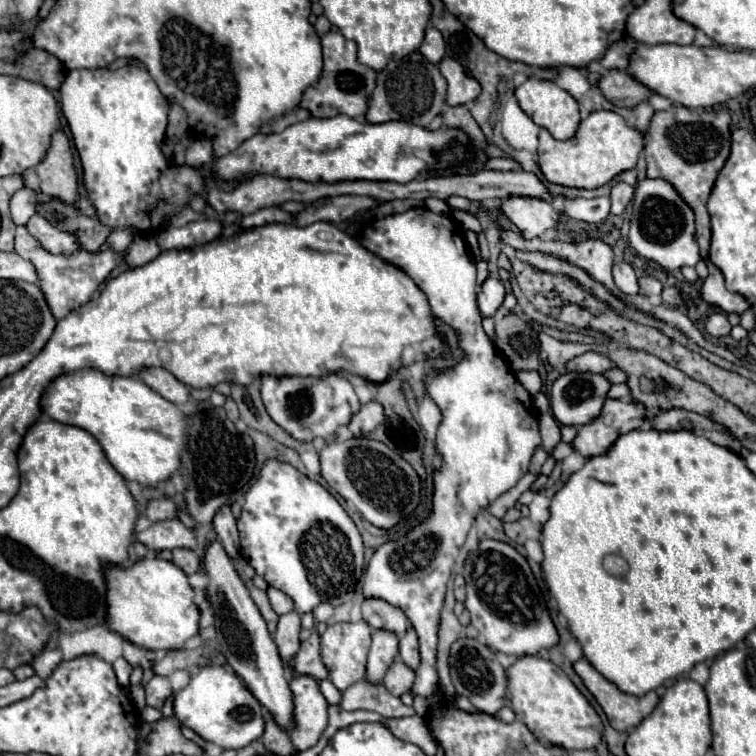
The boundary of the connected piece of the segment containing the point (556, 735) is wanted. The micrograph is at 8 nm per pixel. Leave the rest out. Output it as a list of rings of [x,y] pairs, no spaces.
[[[529,655],[529,657],[519,657],[513,667],[507,669],[509,675],[509,701],[513,705],[513,711],[521,723],[529,727],[529,731],[541,741],[543,745],[557,745],[563,749],[595,749],[601,743],[603,735],[603,721],[595,713],[593,705],[585,699],[585,695],[569,681],[569,677],[551,661],[539,657],[539,655]]]

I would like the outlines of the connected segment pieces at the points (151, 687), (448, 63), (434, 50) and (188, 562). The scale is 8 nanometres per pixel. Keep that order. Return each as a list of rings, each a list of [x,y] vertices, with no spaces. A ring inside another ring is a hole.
[[[155,675],[149,681],[149,685],[145,687],[145,693],[147,693],[147,705],[151,705],[155,709],[161,709],[163,703],[173,697],[173,687],[171,687],[171,683],[169,683],[167,677]]]
[[[445,57],[439,63],[441,75],[447,79],[449,89],[447,89],[447,103],[449,105],[463,105],[469,101],[475,101],[481,93],[481,85],[475,77],[471,77],[471,73],[457,63],[451,57]]]
[[[429,27],[427,33],[425,33],[425,39],[419,47],[419,51],[429,59],[433,61],[435,65],[443,59],[445,55],[445,41],[443,41],[443,35],[435,29],[435,27]]]
[[[175,549],[173,551],[173,563],[181,567],[187,575],[193,575],[201,569],[201,559],[191,549]]]

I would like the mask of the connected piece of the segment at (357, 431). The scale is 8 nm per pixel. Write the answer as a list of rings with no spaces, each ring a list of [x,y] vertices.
[[[377,401],[361,405],[357,417],[353,417],[353,421],[349,423],[349,431],[355,437],[367,437],[371,431],[375,431],[377,425],[381,425],[383,419],[385,419],[383,407]]]

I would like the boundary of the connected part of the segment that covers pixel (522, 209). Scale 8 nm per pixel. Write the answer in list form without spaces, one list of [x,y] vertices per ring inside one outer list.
[[[509,197],[501,203],[505,217],[519,227],[525,239],[543,235],[547,229],[559,225],[561,213],[555,211],[547,201],[537,201],[531,197]]]

